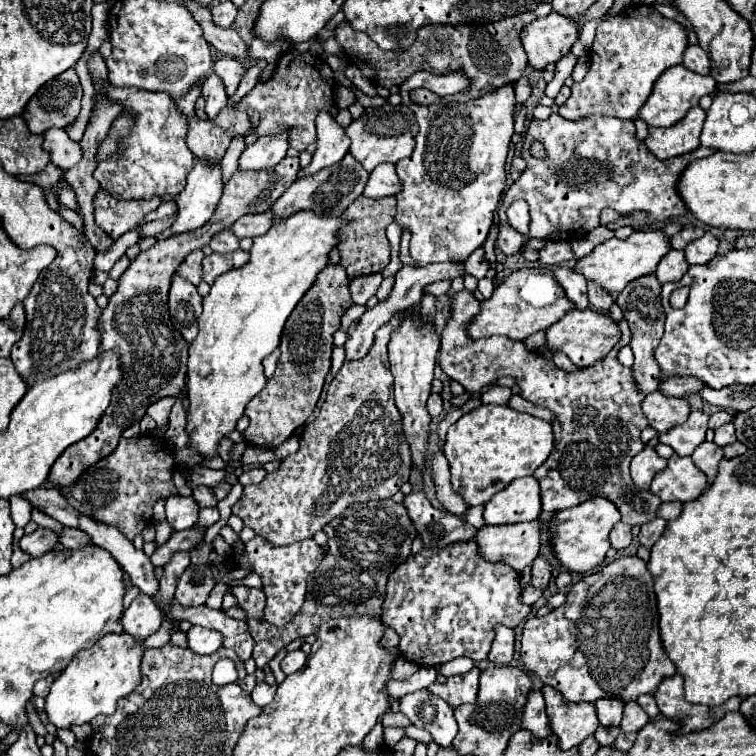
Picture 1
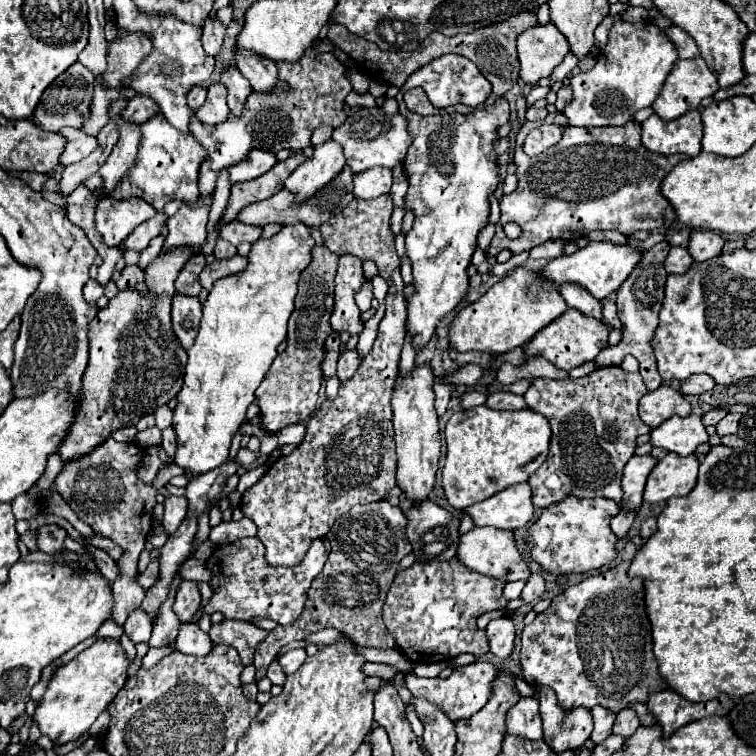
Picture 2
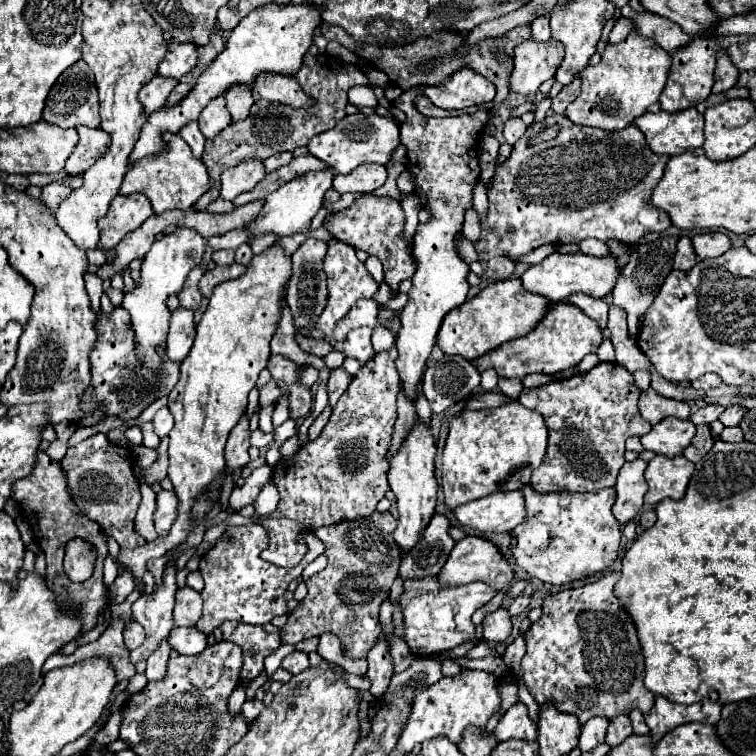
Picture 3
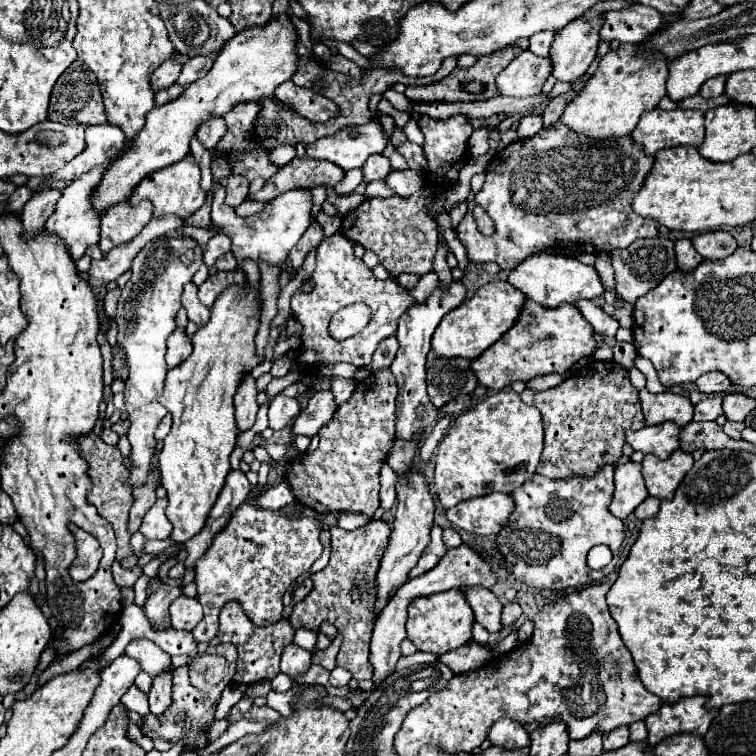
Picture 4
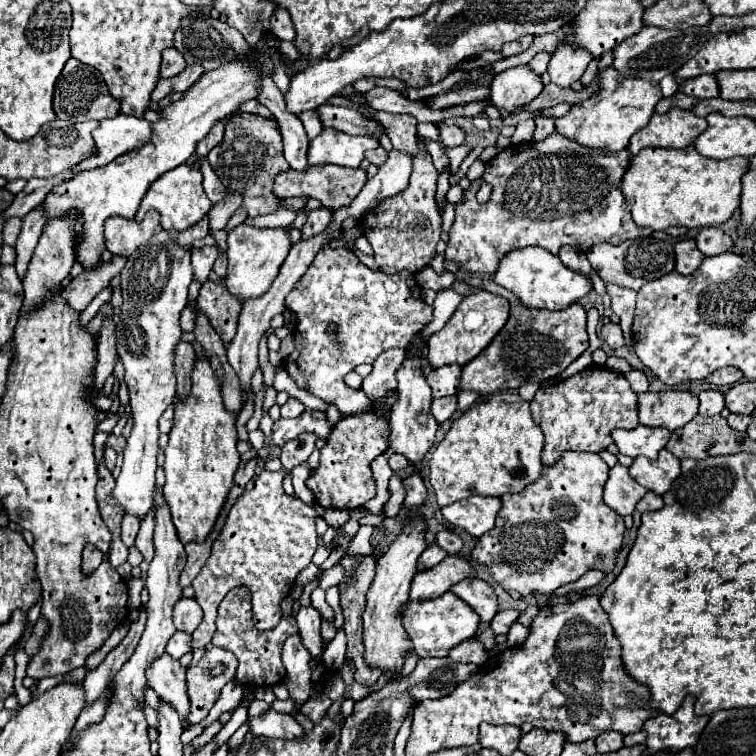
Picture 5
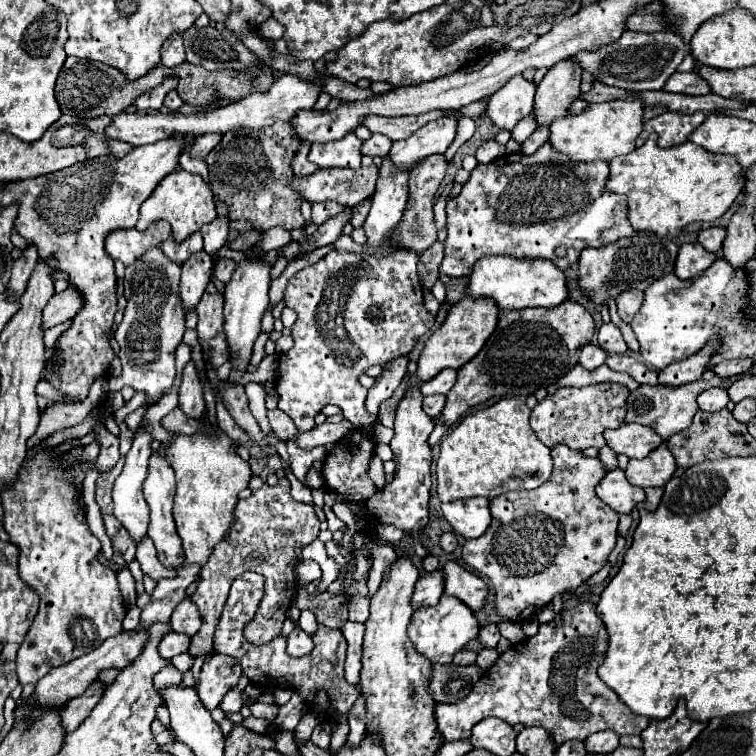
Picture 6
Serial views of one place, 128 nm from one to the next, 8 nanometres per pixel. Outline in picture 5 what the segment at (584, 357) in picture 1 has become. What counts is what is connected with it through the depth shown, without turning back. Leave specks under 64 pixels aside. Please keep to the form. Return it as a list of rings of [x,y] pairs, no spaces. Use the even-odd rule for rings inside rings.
[[[510,296],[510,318],[504,324],[504,328],[496,334],[496,338],[484,348],[474,360],[470,360],[462,368],[460,376],[460,388],[462,390],[474,390],[480,396],[490,396],[502,390],[516,390],[526,382],[542,384],[550,378],[556,378],[560,372],[564,372],[586,348],[588,348],[588,334],[586,334],[586,310],[580,302],[570,304],[566,310],[548,312],[548,310],[528,310],[520,302],[516,302],[514,296]]]

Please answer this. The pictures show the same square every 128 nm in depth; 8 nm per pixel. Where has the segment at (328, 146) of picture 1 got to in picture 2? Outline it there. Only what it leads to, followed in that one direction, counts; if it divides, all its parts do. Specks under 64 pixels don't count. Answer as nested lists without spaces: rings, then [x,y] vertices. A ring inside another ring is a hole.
[[[334,140],[314,146],[314,156],[300,164],[284,182],[284,188],[294,194],[298,204],[306,204],[316,192],[328,186],[344,168],[344,152]]]

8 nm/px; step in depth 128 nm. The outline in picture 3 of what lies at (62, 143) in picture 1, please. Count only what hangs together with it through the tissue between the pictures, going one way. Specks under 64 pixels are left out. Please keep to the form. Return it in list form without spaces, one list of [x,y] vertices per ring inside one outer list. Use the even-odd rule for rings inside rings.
[[[76,128],[80,134],[80,142],[66,162],[68,174],[86,172],[98,158],[102,158],[110,146],[110,136],[102,128]]]

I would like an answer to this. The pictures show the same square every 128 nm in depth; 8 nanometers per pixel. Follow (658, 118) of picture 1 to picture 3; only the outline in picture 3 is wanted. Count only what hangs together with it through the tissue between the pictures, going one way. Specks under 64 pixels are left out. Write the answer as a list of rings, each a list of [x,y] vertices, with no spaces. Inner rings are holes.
[[[698,38],[686,46],[678,48],[672,54],[672,66],[668,72],[668,82],[666,82],[666,88],[662,90],[662,96],[660,96],[660,104],[664,110],[678,112],[684,108],[692,108],[710,94],[712,84],[714,84],[716,60],[718,60],[718,44],[720,42],[712,40],[712,38],[708,38],[708,40]]]

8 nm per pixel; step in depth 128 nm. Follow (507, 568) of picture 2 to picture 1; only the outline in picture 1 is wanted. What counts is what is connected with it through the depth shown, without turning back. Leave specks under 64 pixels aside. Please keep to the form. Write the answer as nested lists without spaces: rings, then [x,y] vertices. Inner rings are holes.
[[[538,520],[508,526],[482,526],[476,534],[478,554],[488,562],[504,562],[518,574],[528,568],[540,548]]]

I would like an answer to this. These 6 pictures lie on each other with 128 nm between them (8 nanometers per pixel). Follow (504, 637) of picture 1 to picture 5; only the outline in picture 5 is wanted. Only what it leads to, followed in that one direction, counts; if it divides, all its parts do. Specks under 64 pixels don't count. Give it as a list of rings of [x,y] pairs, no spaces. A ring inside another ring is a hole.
[[[480,578],[460,580],[450,588],[450,592],[462,598],[480,616],[482,622],[490,622],[498,612],[498,602],[492,586]]]

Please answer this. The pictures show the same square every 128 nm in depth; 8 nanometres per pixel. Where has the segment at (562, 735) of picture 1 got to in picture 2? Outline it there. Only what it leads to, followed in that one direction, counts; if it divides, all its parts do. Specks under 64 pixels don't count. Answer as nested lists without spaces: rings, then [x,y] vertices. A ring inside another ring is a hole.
[[[536,688],[540,702],[540,716],[544,724],[544,742],[556,752],[566,752],[582,746],[592,732],[592,716],[586,708],[572,708],[572,712],[558,706],[556,694],[550,688]]]

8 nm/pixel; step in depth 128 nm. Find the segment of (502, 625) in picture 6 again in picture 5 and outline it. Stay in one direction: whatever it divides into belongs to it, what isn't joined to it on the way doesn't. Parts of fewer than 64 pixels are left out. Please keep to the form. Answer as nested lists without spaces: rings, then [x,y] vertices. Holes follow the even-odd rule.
[[[514,622],[514,624],[510,626],[510,632],[506,634],[510,646],[514,646],[514,644],[522,644],[522,640],[524,640],[526,636],[528,636],[528,628],[524,628],[520,622]]]

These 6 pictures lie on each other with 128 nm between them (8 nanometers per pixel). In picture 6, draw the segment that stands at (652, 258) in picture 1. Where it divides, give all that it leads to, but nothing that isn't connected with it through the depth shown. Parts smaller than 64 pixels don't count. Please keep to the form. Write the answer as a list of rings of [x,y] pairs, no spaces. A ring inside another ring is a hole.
[[[510,256],[480,258],[468,276],[466,296],[492,298],[500,310],[522,310],[534,306],[558,306],[568,298],[566,276],[548,260],[512,260]]]

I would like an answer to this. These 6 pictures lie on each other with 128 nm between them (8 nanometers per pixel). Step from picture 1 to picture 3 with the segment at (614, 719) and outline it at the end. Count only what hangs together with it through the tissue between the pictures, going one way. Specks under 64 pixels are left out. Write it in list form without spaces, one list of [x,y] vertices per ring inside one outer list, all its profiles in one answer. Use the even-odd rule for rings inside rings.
[[[594,716],[594,720],[590,720],[590,722],[582,728],[578,748],[580,748],[582,752],[590,752],[590,750],[596,748],[598,744],[602,744],[602,742],[604,742],[604,732],[606,732],[606,728],[608,728],[608,722],[606,722],[604,718],[600,718],[600,716]]]

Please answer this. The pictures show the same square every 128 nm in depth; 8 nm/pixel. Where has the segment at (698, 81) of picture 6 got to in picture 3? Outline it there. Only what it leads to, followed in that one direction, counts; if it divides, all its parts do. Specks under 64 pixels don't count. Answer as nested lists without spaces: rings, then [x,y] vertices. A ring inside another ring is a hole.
[[[720,52],[720,60],[718,60],[718,66],[716,66],[716,76],[714,76],[712,92],[720,94],[720,92],[726,92],[732,86],[736,86],[738,74],[740,74],[738,68],[728,60],[728,56],[724,56],[724,52]]]

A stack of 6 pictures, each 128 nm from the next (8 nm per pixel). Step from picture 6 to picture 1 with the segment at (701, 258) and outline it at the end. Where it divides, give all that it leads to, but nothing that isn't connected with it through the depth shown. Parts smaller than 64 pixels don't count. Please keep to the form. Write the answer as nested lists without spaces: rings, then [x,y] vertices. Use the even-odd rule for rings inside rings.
[[[670,250],[658,264],[656,268],[656,276],[658,280],[664,284],[664,282],[674,282],[674,280],[680,280],[686,272],[688,272],[688,262],[684,258],[684,252],[682,250]]]

